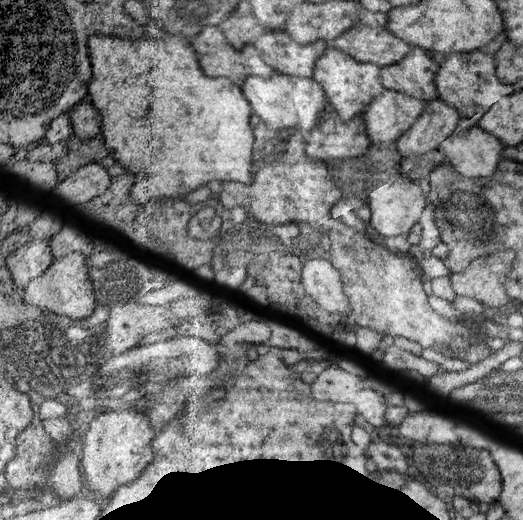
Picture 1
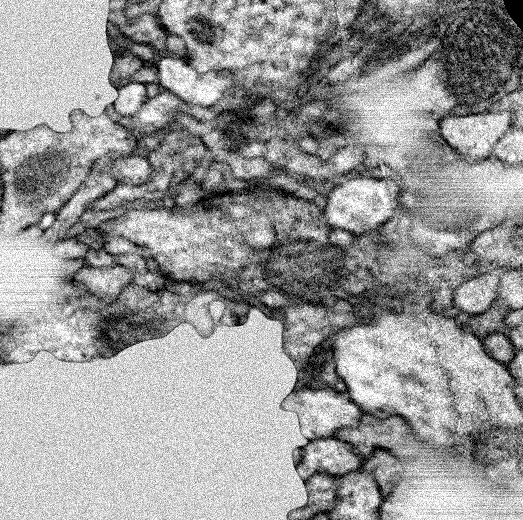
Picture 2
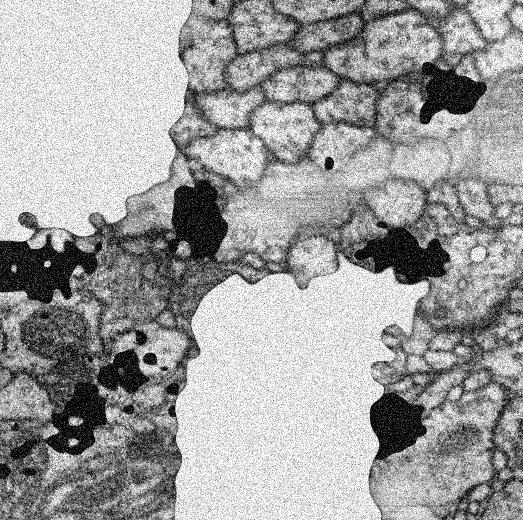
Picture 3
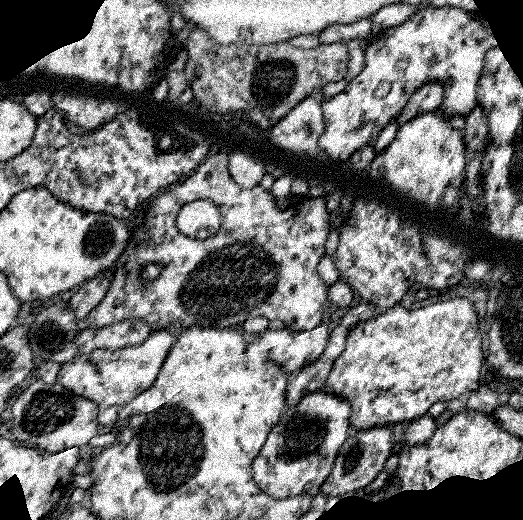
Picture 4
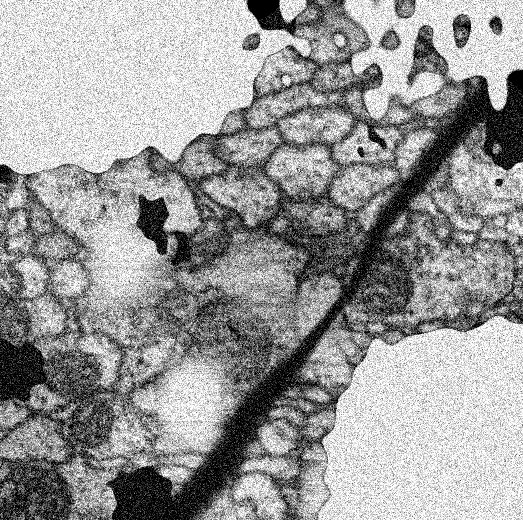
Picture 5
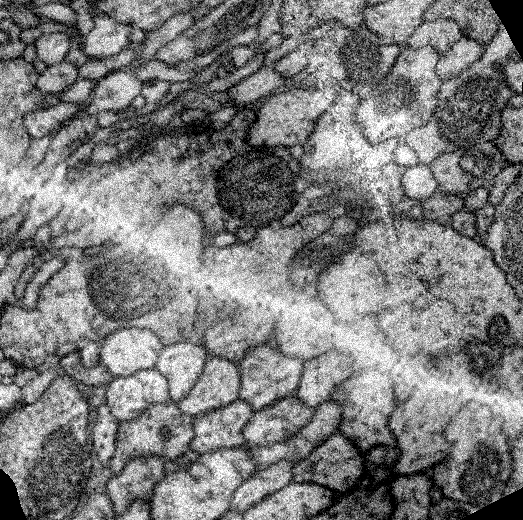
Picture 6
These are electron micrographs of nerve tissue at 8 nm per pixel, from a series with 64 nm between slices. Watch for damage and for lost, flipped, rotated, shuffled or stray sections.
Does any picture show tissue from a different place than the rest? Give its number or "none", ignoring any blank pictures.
4

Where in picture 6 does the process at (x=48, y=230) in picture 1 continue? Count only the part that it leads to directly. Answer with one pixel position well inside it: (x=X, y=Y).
(x=463, y=53)

